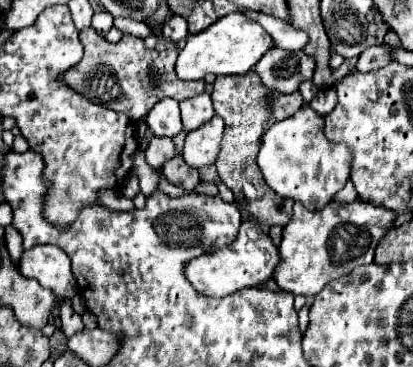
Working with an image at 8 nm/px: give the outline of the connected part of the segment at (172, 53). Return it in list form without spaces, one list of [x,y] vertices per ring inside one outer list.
[[[93,26],[81,30],[81,40],[85,46],[85,56],[71,72],[67,72],[67,84],[77,88],[77,92],[83,92],[83,96],[87,96],[91,102],[103,104],[115,112],[123,112],[135,122],[145,118],[153,104],[163,98],[175,98],[181,102],[201,94],[205,88],[203,80],[183,82],[175,76],[177,48],[149,50],[141,38],[131,34],[123,34],[119,42],[111,44],[97,34]]]

